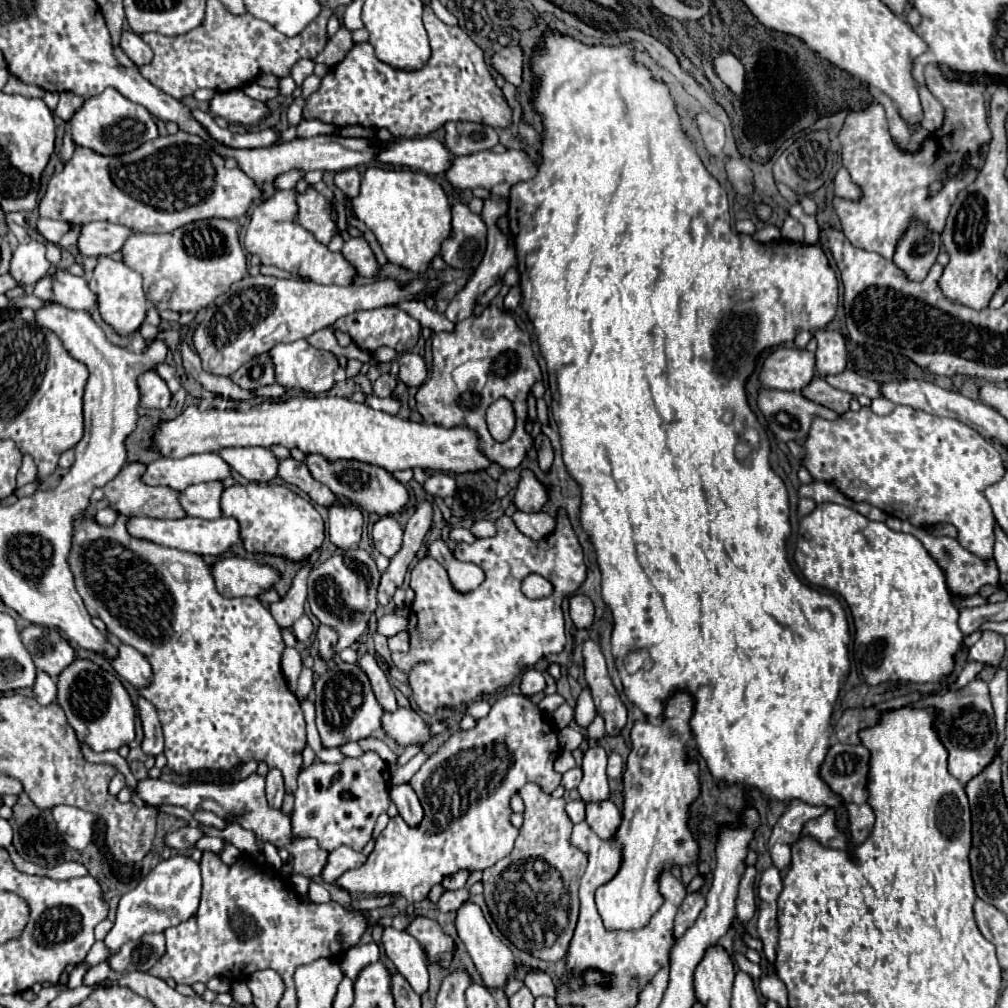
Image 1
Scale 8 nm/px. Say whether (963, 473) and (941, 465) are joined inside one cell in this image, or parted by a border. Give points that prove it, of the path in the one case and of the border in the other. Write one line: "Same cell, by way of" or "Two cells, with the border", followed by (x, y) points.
Same cell, by way of (952, 467)

